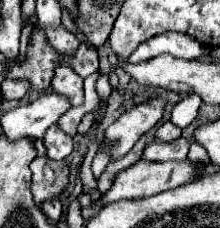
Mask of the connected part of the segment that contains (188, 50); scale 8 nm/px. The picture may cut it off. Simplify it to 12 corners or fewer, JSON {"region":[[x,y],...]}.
{"region":[[166,32],[142,42],[130,62],[158,54],[200,58],[204,46],[180,32]]}

